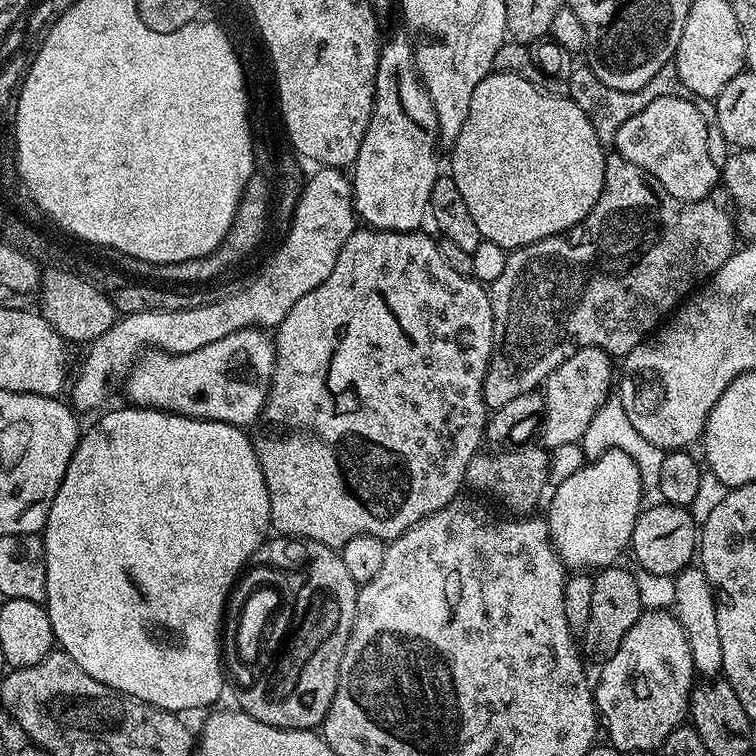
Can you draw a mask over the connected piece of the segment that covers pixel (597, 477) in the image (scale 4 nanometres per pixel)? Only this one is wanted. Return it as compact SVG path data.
M612 448L597 460L588 460L580 467L578 474L570 474L566 482L555 485L551 491L552 501L548 504L548 512L546 511L548 533L565 569L599 570L615 565L619 561L616 559L631 545L634 522L642 511L640 495L645 495L646 492L634 458L622 450Z

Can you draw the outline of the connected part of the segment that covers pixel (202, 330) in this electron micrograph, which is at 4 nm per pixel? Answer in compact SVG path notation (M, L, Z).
M320 166L315 171L312 177L309 175L303 181L301 196L293 212L296 236L292 232L285 234L272 261L249 282L248 288L240 288L213 304L200 302L195 308L186 310L120 316L106 334L87 345L85 352L88 353L80 364L80 373L70 384L71 407L80 414L95 408L103 409L104 399L128 379L134 361L144 349L181 356L202 350L202 346L210 346L210 342L218 342L218 338L226 338L226 334L234 334L243 328L275 329L298 298L310 294L314 286L322 286L330 276L330 270L334 270L342 246L357 231L358 217L356 207L352 205L351 179L339 168Z

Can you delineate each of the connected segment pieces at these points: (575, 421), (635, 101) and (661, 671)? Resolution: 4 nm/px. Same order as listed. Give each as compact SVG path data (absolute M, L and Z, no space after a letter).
M580 348L548 375L542 385L545 417L538 433L539 443L545 449L551 450L567 444L580 444L583 441L590 418L594 418L594 414L598 414L598 410L608 401L608 397L613 391L614 368L612 372L612 364L614 364L613 357L609 356L607 352L603 352L601 348Z
M668 63L662 70L658 70L658 74L654 74L654 78L650 78L650 82L646 82L646 86L633 92L618 94L612 88L608 88L606 82L602 82L602 78L598 78L598 74L594 74L594 70L587 66L573 67L566 83L568 99L576 103L578 110L582 110L582 114L586 114L586 118L590 118L601 144L605 146L611 145L615 141L616 131L622 126L622 122L634 118L634 114L638 114L638 110L646 110L646 106L650 106L650 102L654 102L654 98L677 96L687 100L692 99L694 106L698 106L698 114L702 114L702 119L706 121L706 130L710 138L710 158L714 158L717 166L724 165L729 158L730 146L722 138L722 130L718 130L715 103L701 96L693 96L692 91L682 82L682 78L678 78L675 63Z
M641 611L638 622L634 622L634 626L630 626L630 630L626 632L626 638L622 638L622 646L614 650L611 658L603 661L601 668L604 669L600 672L600 681L595 681L594 684L596 711L602 717L603 727L604 724L608 727L607 743L621 754L631 754L634 750L651 753L664 743L670 730L685 723L698 673L694 666L690 642L686 638L686 630L671 611Z

